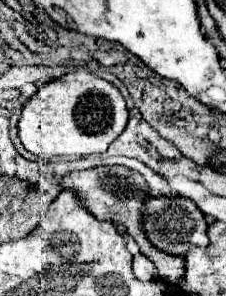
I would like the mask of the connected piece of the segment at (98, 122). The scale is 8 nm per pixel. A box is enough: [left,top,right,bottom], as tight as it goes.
[18,71,128,159]

